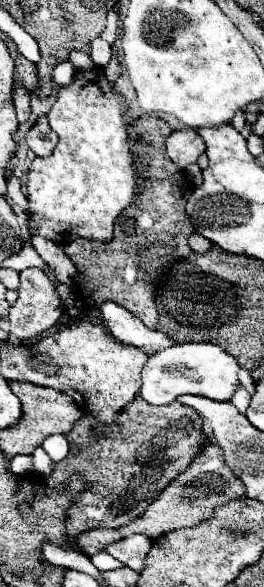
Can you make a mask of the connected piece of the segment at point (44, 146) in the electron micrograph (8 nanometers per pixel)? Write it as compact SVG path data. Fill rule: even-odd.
M46 116L38 118L36 124L28 130L26 142L28 142L28 148L30 148L36 156L48 156L48 154L52 154L54 146L58 144L58 136L56 136L54 130L48 126Z

